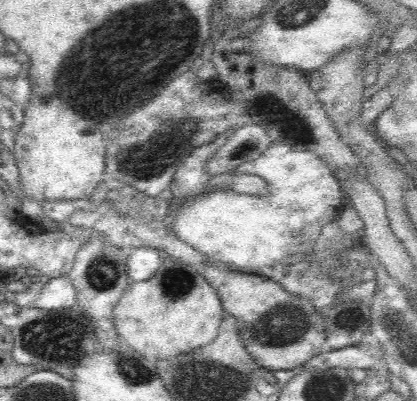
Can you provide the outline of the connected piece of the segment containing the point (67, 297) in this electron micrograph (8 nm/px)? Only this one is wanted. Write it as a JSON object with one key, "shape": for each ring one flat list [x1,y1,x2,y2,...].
{"shape":[[68,276,44,280,40,293,32,302,33,307,49,312,61,312,75,304,78,304,76,290]]}

